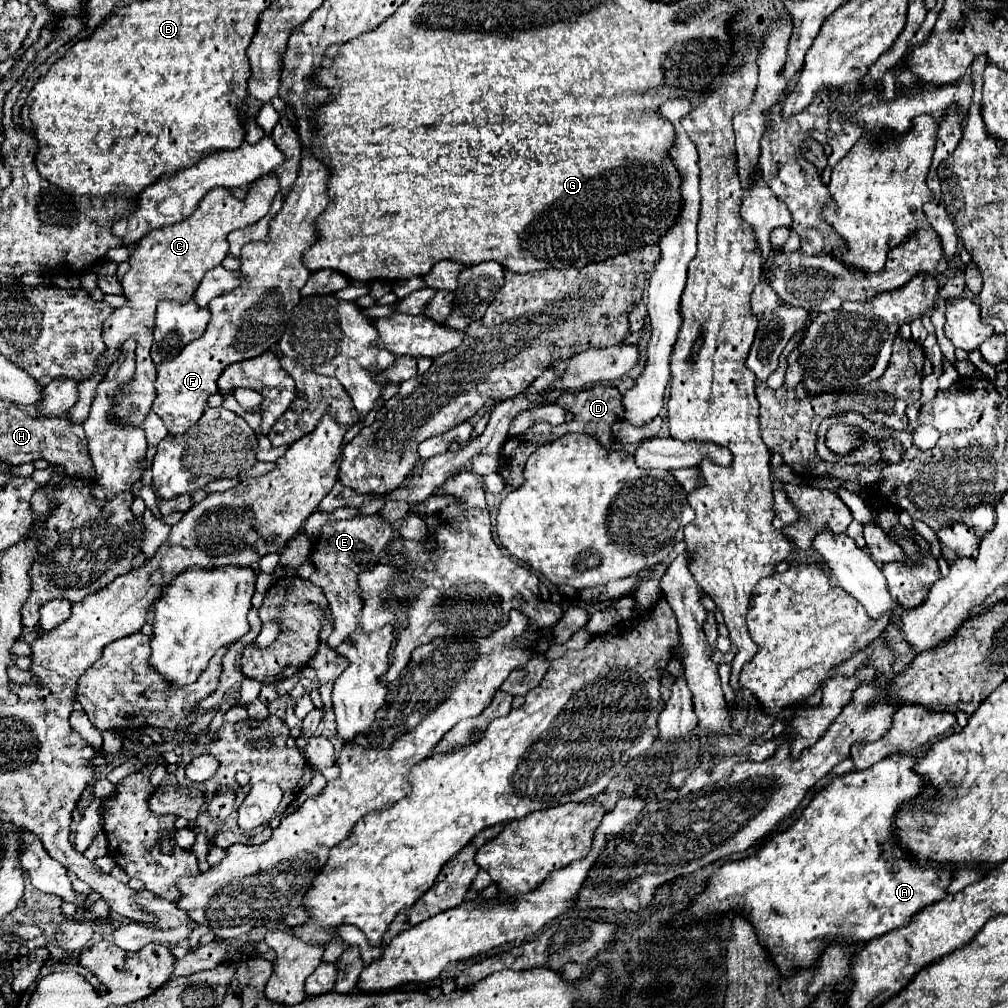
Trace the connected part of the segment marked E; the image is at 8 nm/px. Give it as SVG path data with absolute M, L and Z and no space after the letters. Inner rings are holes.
M379 512L375 514L357 514L349 520L325 522L319 538L311 546L311 562L315 564L315 572L311 580L325 590L325 596L331 604L335 630L327 638L329 646L339 646L353 628L357 628L357 620L361 620L363 600L357 596L357 572L365 572L365 568L375 568L379 564L381 554L391 544L395 528L389 520L385 520Z

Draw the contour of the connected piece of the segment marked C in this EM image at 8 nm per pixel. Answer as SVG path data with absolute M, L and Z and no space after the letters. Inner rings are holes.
M273 172L259 176L257 182L253 182L247 188L245 200L235 198L229 188L213 188L211 192L205 194L205 198L199 202L197 210L187 220L149 232L131 250L131 256L129 256L131 270L121 278L123 294L129 296L129 304L117 308L105 320L105 344L109 346L109 350L105 352L105 356L99 362L103 368L109 366L119 356L119 344L123 340L127 340L129 336L137 338L135 378L117 396L115 408L113 408L115 416L121 422L141 424L145 420L145 414L151 410L151 404L155 398L155 388L153 388L155 364L149 356L149 348L151 348L151 338L153 338L157 304L161 300L187 302L197 290L197 280L193 276L199 276L199 280L201 280L201 276L207 270L219 266L221 260L227 256L227 250L229 250L227 234L233 230L247 228L249 224L263 218L269 212L271 202L277 192L279 192L279 184L277 184L277 176L273 176Z

